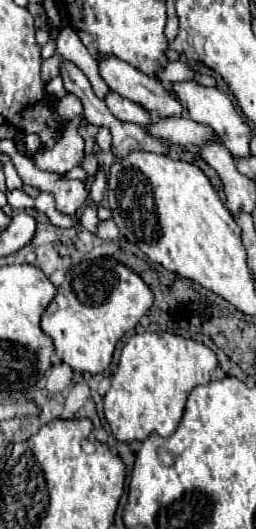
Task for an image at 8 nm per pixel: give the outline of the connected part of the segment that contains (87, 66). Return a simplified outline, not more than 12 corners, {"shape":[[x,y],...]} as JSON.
{"shape":[[71,27],[57,37],[57,53],[73,61],[89,79],[97,97],[109,87],[99,65]]}

